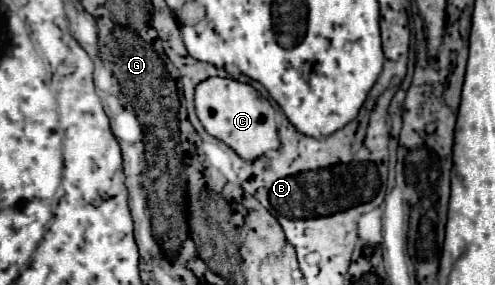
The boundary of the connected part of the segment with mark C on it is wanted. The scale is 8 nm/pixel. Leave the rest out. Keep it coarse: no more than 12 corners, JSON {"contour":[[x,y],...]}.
{"contour":[[234,78],[198,82],[206,132],[244,160],[272,156],[274,108]]}

